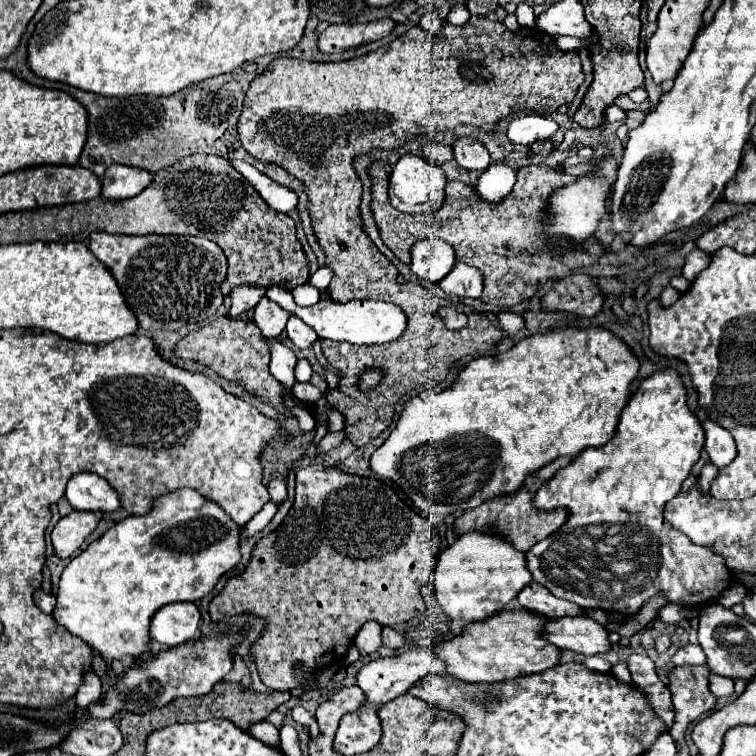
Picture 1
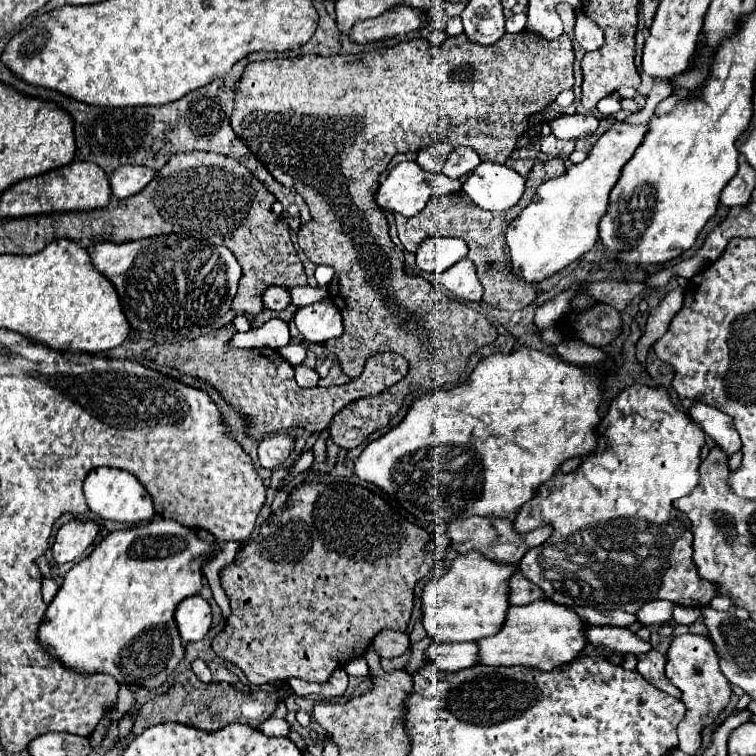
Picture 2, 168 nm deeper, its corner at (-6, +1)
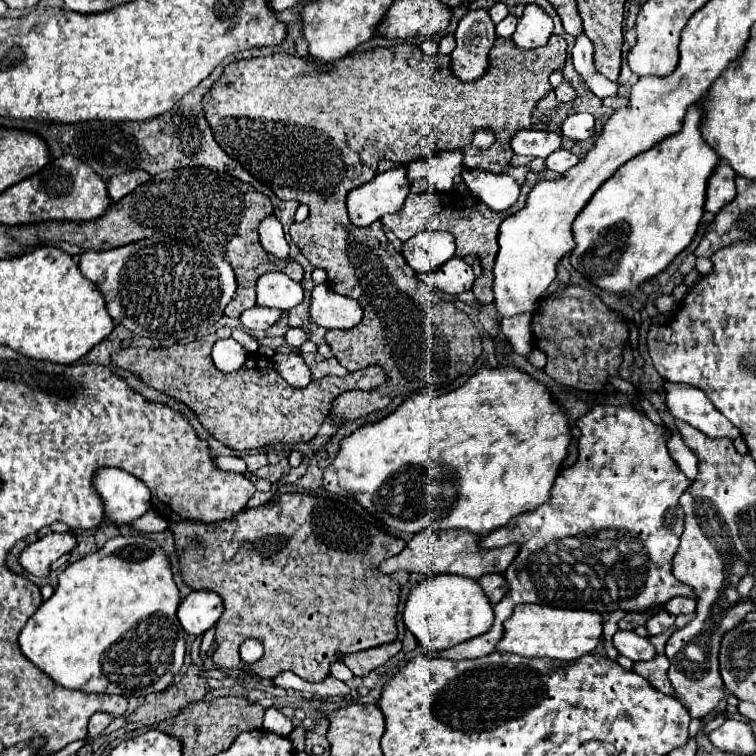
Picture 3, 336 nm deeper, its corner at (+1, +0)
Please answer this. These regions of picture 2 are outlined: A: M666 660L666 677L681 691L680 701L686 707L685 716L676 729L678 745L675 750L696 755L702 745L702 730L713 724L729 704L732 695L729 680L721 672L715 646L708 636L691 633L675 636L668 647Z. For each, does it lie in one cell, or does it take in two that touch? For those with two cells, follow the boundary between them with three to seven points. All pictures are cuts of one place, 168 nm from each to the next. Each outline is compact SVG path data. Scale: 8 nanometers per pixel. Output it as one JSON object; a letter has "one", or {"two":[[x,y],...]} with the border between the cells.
{"A":"one"}

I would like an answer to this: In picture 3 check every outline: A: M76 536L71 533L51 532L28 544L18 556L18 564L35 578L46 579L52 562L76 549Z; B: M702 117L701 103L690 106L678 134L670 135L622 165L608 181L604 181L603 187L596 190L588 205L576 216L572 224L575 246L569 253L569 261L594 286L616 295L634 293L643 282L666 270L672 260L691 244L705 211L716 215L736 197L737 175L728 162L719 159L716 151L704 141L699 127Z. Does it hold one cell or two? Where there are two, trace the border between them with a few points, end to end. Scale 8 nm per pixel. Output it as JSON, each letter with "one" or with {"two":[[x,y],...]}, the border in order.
{"A":"one","B":{"two":[[719,159],[707,179],[703,203],[705,210]]}}

